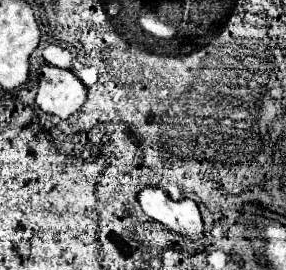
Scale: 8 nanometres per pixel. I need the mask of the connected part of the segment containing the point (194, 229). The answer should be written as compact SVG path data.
M147 186L139 192L139 204L149 218L163 224L169 232L183 236L187 242L199 244L201 248L207 246L203 236L203 220L195 202L175 202L159 186Z

